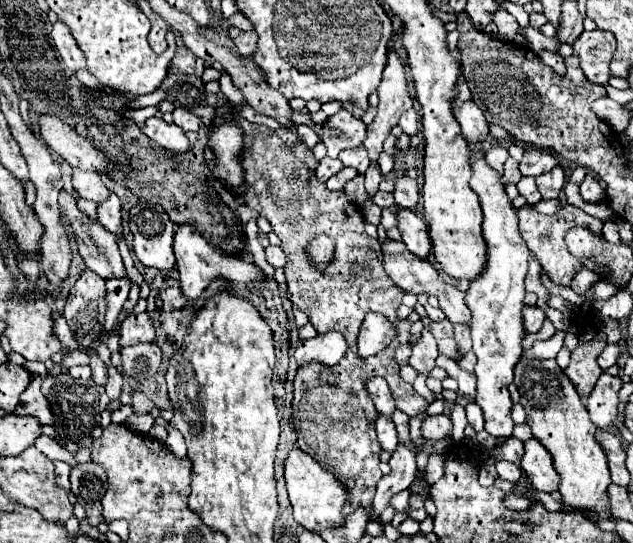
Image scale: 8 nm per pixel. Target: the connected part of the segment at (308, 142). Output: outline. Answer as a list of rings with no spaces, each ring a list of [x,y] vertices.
[[[297,125],[297,135],[299,135],[299,139],[305,143],[307,149],[313,149],[313,147],[319,143],[317,133],[315,133],[309,125]]]

